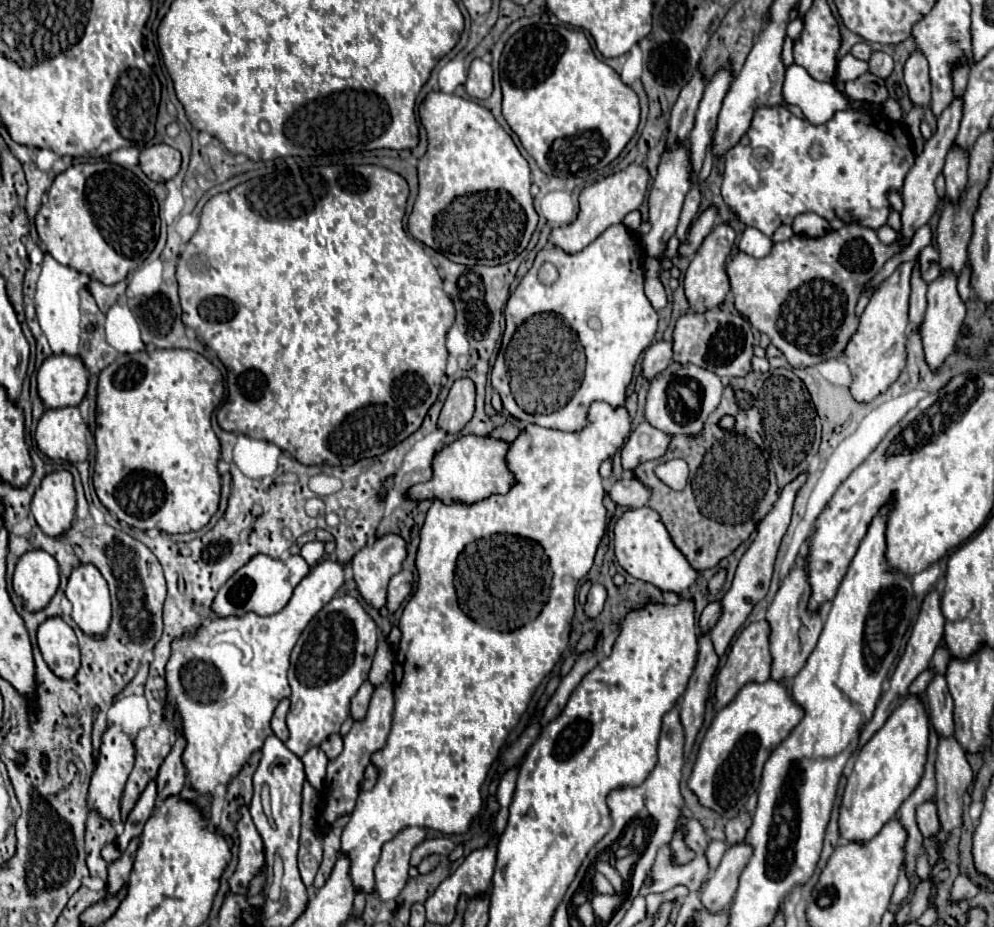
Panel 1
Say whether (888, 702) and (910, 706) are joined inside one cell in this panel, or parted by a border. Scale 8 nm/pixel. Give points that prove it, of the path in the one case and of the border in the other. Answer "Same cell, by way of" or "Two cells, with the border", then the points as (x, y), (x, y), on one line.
Two cells, with the border (859, 749), (863, 748), (863, 745), (883, 727), (889, 715), (893, 713), (908, 694)

